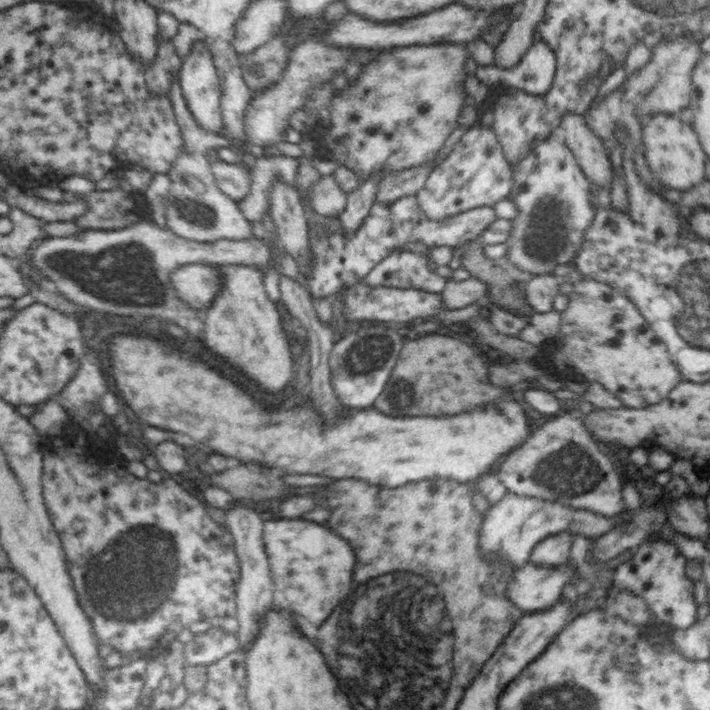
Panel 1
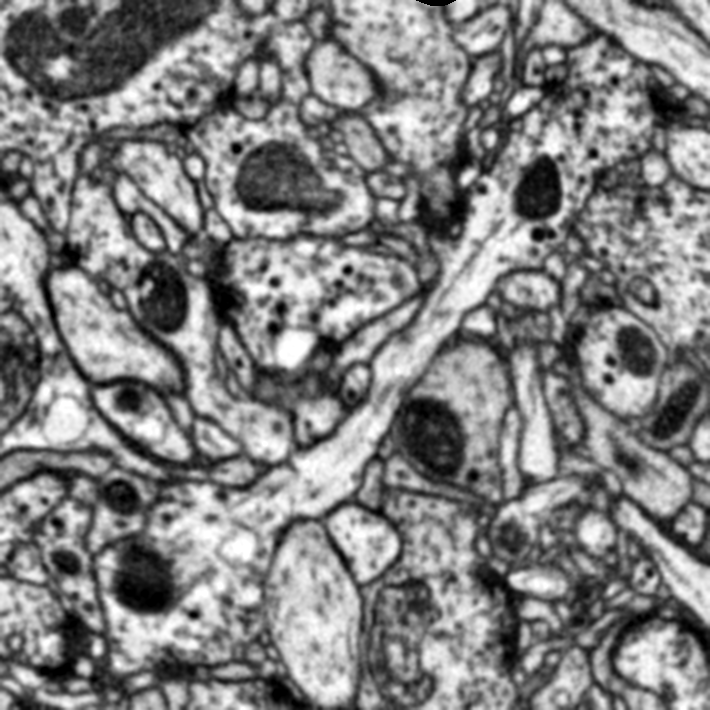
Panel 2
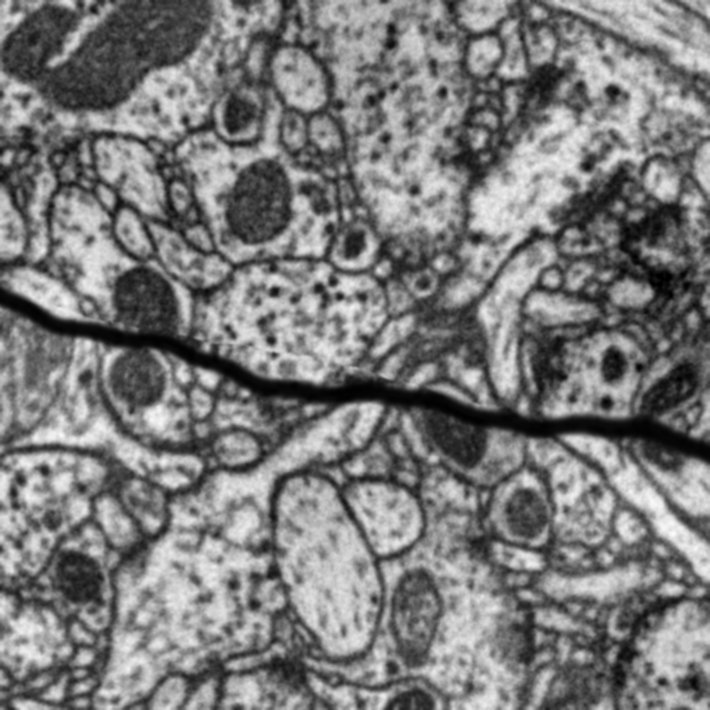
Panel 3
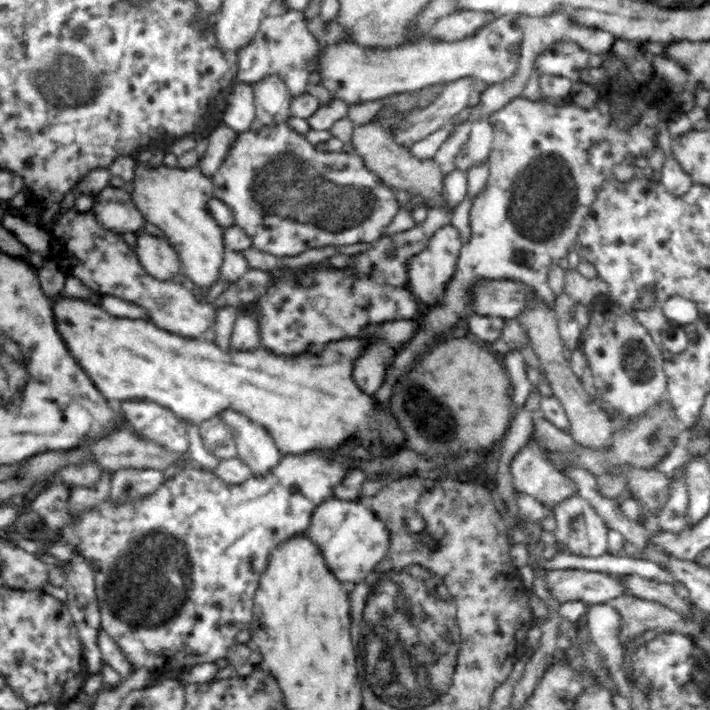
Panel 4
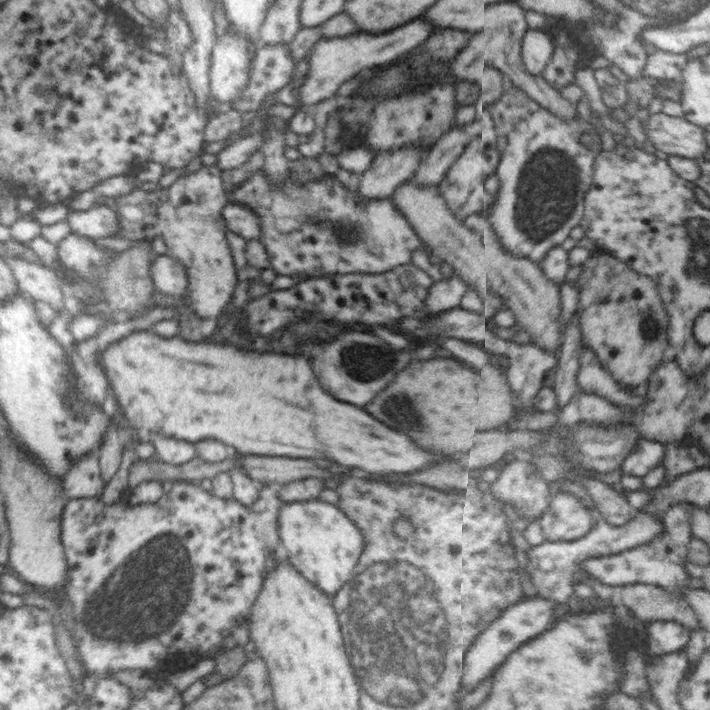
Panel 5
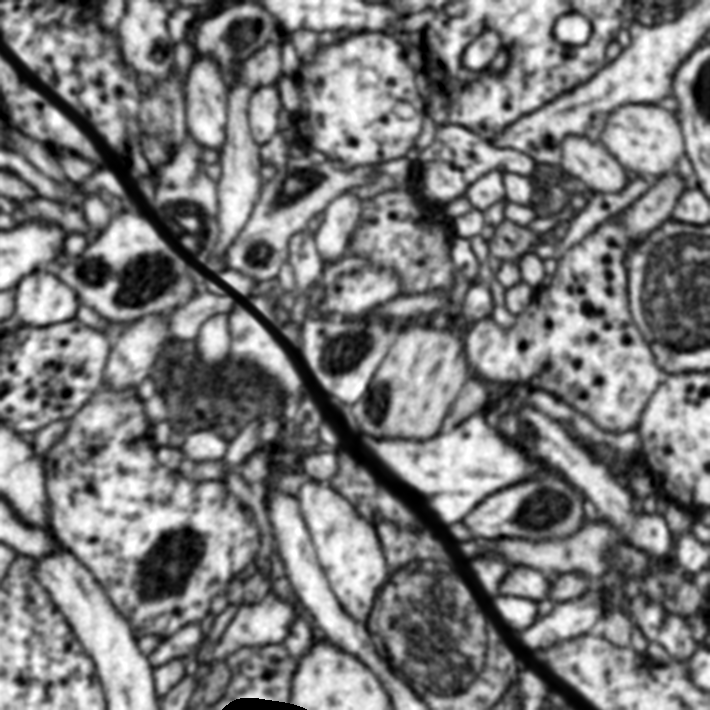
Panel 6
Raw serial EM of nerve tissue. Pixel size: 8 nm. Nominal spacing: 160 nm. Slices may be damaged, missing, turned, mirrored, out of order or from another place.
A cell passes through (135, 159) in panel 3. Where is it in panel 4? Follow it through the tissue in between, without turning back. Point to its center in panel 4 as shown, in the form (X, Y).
(175, 199)

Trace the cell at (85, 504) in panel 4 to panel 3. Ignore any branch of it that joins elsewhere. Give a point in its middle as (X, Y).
(78, 567)

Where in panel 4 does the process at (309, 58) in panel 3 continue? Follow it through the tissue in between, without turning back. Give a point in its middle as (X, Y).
(353, 73)

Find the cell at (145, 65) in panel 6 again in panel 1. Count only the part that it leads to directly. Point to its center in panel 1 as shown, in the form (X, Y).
(139, 23)

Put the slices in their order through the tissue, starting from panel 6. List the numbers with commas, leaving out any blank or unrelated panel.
6, 1, 5, 4, 2, 3

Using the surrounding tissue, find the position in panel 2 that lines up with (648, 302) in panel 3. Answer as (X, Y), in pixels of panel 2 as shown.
(652, 285)

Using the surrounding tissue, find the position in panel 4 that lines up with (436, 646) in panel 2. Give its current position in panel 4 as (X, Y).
(440, 636)

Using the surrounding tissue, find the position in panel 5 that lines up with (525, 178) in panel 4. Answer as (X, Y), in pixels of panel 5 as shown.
(528, 167)

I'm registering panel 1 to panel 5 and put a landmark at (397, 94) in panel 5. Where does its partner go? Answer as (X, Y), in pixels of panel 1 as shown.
(402, 97)

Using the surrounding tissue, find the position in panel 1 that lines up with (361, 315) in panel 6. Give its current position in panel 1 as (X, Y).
(361, 333)

